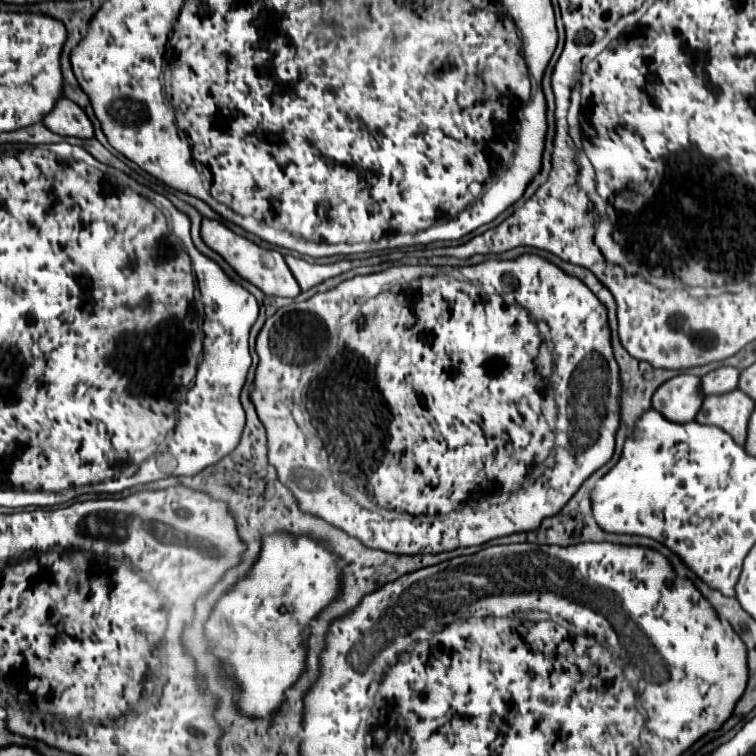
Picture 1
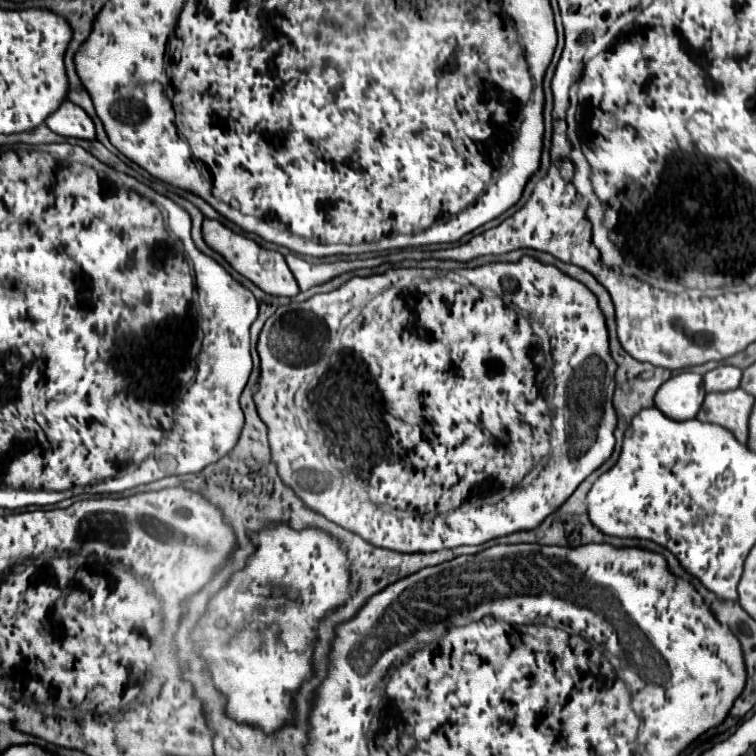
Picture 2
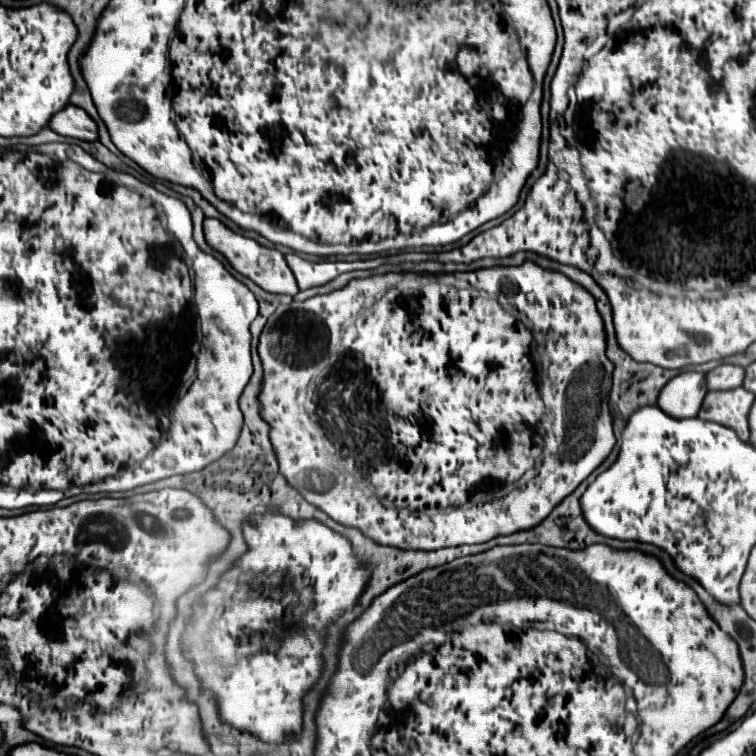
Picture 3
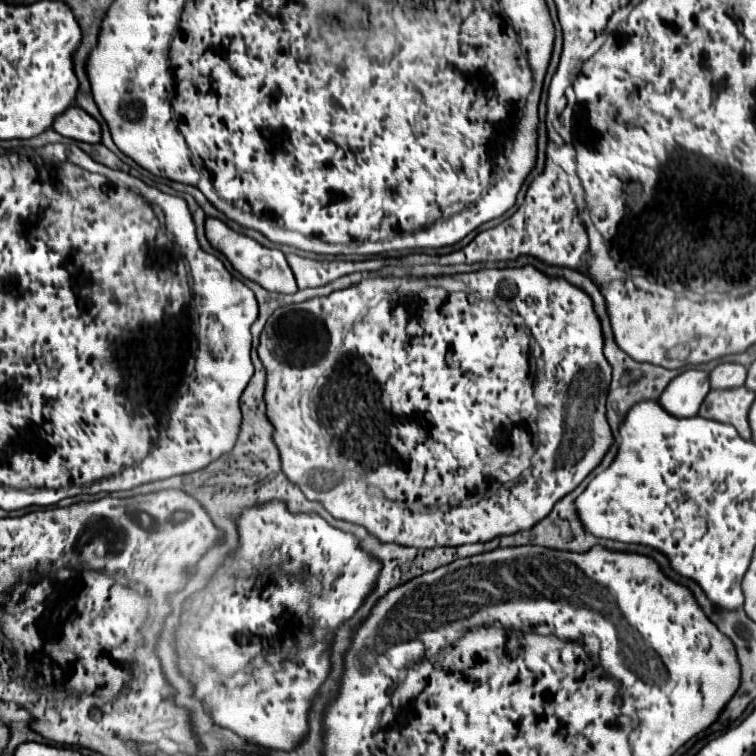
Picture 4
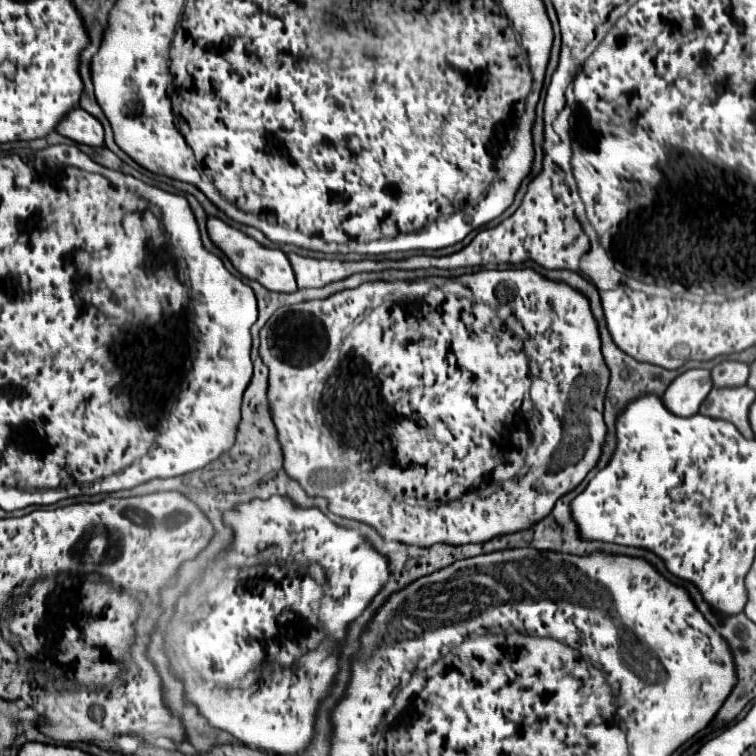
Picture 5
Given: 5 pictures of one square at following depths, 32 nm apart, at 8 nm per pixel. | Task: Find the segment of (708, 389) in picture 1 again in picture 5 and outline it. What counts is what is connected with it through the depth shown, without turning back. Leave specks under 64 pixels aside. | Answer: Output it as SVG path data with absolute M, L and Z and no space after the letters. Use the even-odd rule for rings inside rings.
M724 360L712 368L712 384L714 388L732 388L744 386L748 380L748 366L734 360Z

